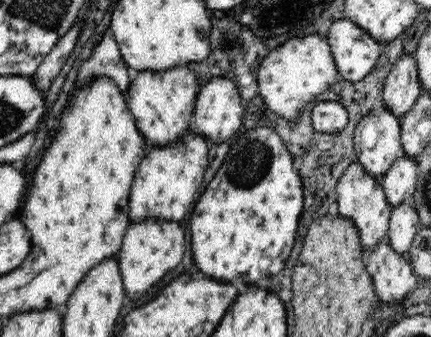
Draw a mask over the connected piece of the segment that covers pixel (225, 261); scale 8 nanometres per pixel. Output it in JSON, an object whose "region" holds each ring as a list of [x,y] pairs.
{"region":[[[254,126],[229,146],[222,166],[205,188],[190,216],[192,254],[200,274],[223,283],[232,284],[234,280],[241,280],[254,286],[264,276],[270,278],[284,270],[304,207],[300,184],[302,181],[298,170],[295,170],[292,155],[272,128]]]}

